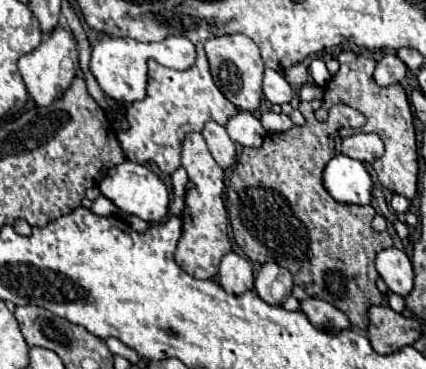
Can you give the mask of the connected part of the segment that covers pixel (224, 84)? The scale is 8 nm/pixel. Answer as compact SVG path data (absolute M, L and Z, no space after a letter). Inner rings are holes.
M221 35L213 37L205 43L205 53L211 65L211 75L219 91L233 103L237 109L245 111L257 111L261 97L263 97L263 61L259 55L259 47L253 39L247 39L247 35Z

